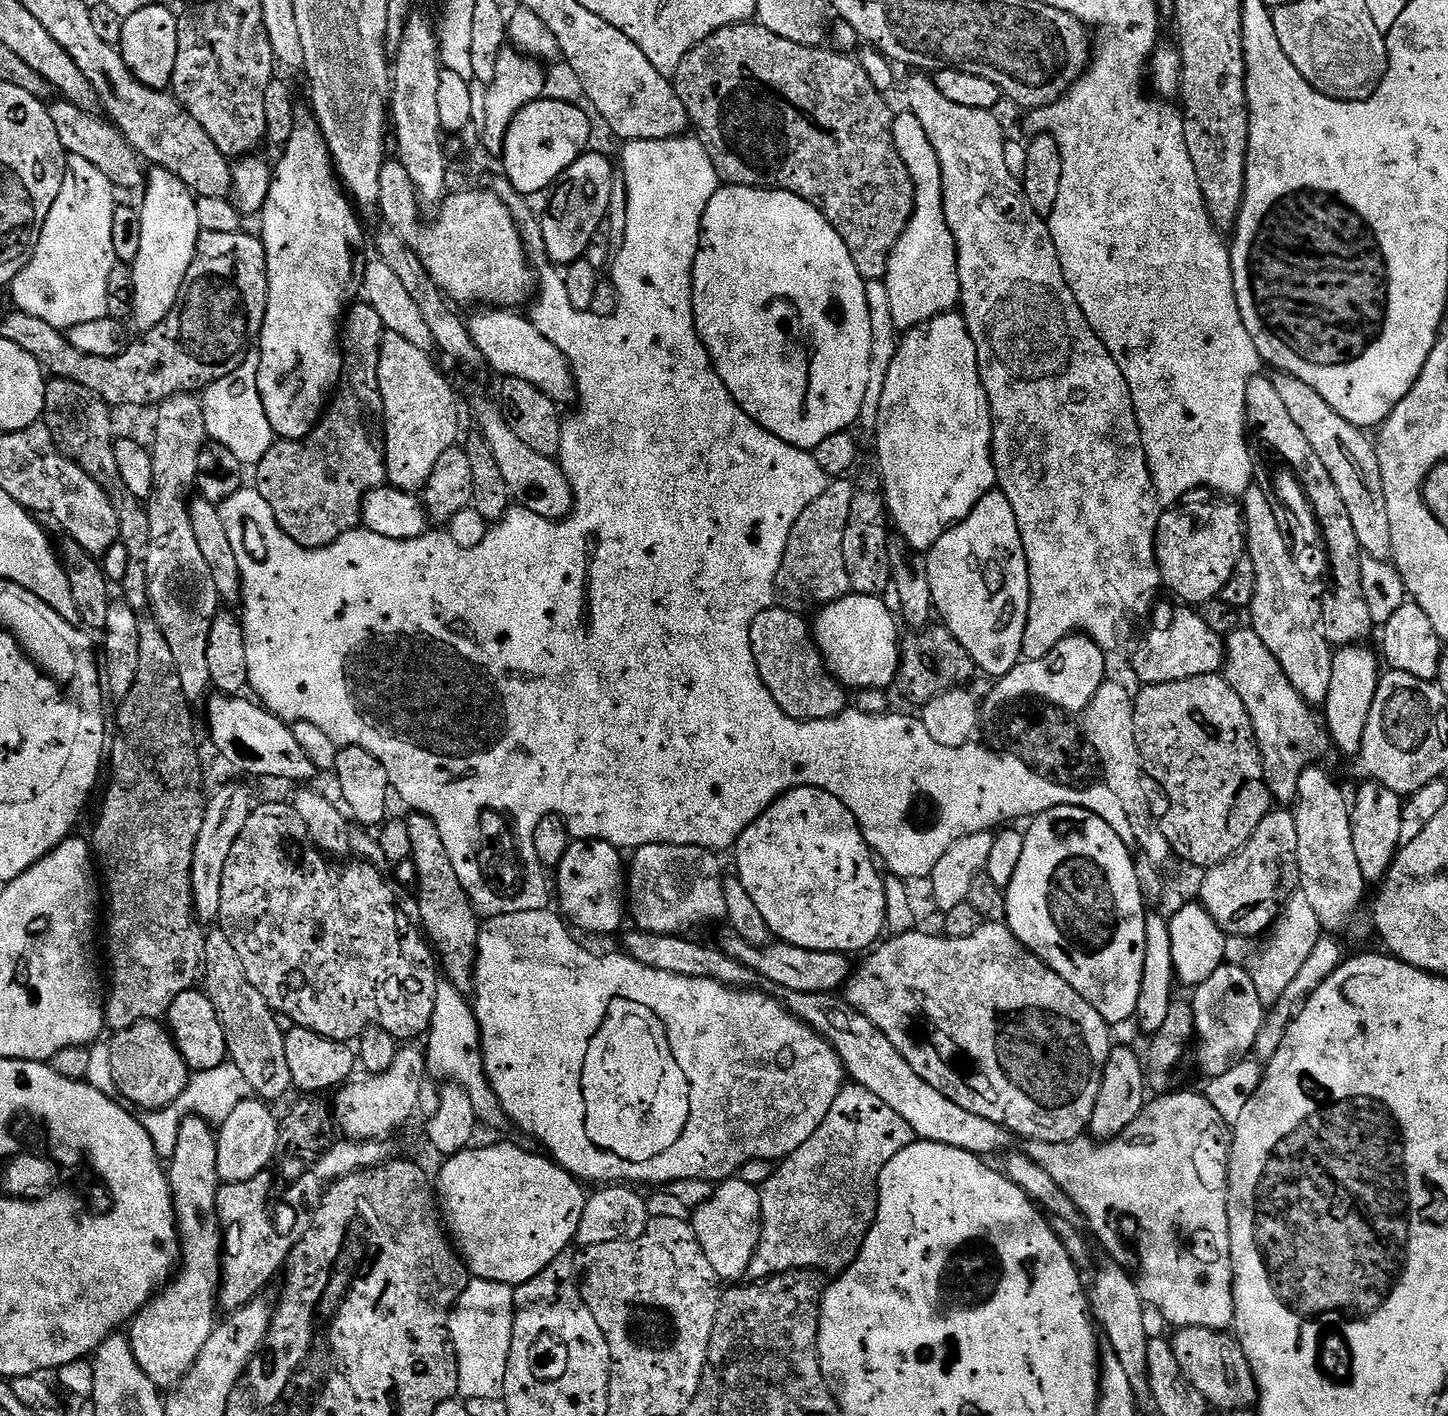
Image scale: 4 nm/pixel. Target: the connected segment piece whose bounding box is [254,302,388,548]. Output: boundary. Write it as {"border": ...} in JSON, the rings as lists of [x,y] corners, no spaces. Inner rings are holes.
{"border":[[[356,302],[342,321],[342,355],[344,369],[340,383],[331,397],[320,423],[305,440],[277,439],[267,454],[255,465],[257,492],[270,502],[270,510],[280,523],[280,529],[304,548],[324,548],[342,534],[351,532],[361,523],[360,511],[370,490],[385,487],[388,468],[384,465],[384,399],[378,382],[380,343],[385,334],[382,318],[374,314],[366,302]]]}

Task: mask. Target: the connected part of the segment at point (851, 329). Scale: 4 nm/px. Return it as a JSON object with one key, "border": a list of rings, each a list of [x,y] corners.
{"border":[[[737,184],[717,188],[714,198],[710,198],[704,211],[704,221],[700,224],[700,248],[696,251],[696,261],[692,267],[692,309],[696,333],[700,335],[713,368],[722,378],[726,390],[730,390],[734,402],[742,406],[751,420],[758,422],[770,434],[782,438],[782,442],[790,446],[801,450],[817,448],[819,444],[826,442],[826,438],[830,438],[830,434],[849,431],[864,408],[868,383],[872,380],[874,342],[865,283],[838,230],[834,230],[834,226],[830,226],[830,222],[810,202],[789,192],[777,192],[775,188],[743,188]]]}

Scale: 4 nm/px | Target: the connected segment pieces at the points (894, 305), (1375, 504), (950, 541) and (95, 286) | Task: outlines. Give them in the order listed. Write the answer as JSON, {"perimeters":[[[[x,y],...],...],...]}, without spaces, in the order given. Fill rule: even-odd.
{"perimeters":[[[[907,110],[897,111],[892,121],[894,146],[906,166],[910,170],[910,178],[914,182],[914,211],[902,238],[894,246],[888,259],[888,273],[884,275],[884,288],[888,291],[889,314],[891,325],[896,330],[918,328],[930,318],[941,316],[944,312],[953,311],[960,302],[960,279],[956,265],[956,243],[948,229],[942,198],[942,170],[938,166],[938,154],[934,154],[934,146],[930,146],[930,138],[926,138],[926,130],[922,130],[922,122],[914,118]]],[[[1277,371],[1271,373],[1270,379],[1290,418],[1294,418],[1298,430],[1306,434],[1310,446],[1314,446],[1314,454],[1322,458],[1322,466],[1330,470],[1330,478],[1334,478],[1334,486],[1338,486],[1338,494],[1342,494],[1342,502],[1346,502],[1346,514],[1350,514],[1354,534],[1358,534],[1361,553],[1376,560],[1391,561],[1392,543],[1390,518],[1386,518],[1386,494],[1382,494],[1382,474],[1376,457],[1376,445],[1369,433],[1346,422],[1346,418],[1342,418],[1342,414],[1338,414],[1338,410],[1334,410],[1334,406],[1330,406],[1322,394],[1318,394],[1318,390],[1306,386],[1306,382]]],[[[999,490],[987,492],[965,520],[938,538],[936,545],[927,553],[926,563],[935,615],[944,619],[941,620],[943,627],[958,638],[977,669],[981,673],[989,672],[992,678],[1014,670],[1024,655],[1024,635],[1030,610],[1030,574],[1022,534],[1018,530],[1018,518],[1014,518],[1014,506],[1010,506],[1006,494]]],[[[69,155],[66,178],[62,182],[62,190],[58,190],[58,198],[54,198],[54,206],[50,206],[50,214],[46,214],[46,222],[40,231],[40,237],[27,266],[12,279],[10,291],[12,300],[19,311],[34,314],[34,318],[42,318],[50,322],[50,326],[67,330],[82,322],[94,322],[108,315],[106,302],[106,285],[110,283],[110,270],[118,263],[114,254],[114,214],[118,207],[117,189],[111,180],[98,166],[86,162],[85,158]]]]}

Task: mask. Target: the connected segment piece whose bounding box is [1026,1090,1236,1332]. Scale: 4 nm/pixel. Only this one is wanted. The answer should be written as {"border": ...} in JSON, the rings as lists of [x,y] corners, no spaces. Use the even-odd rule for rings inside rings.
{"border":[[[1177,1090],[1167,1094],[1157,1095],[1156,1100],[1149,1099],[1144,1109],[1122,1130],[1122,1134],[1112,1137],[1110,1140],[1097,1142],[1092,1138],[1071,1140],[1065,1144],[1051,1144],[1041,1140],[1029,1140],[1026,1144],[1026,1154],[1046,1172],[1066,1195],[1078,1206],[1078,1210],[1084,1215],[1084,1224],[1087,1231],[1100,1239],[1100,1244],[1108,1248],[1112,1244],[1112,1215],[1121,1212],[1124,1216],[1136,1220],[1140,1227],[1140,1268],[1144,1271],[1144,1277],[1139,1277],[1140,1296],[1149,1309],[1157,1308],[1160,1316],[1168,1324],[1173,1324],[1173,1329],[1181,1328],[1209,1328],[1215,1332],[1223,1332],[1233,1327],[1236,1315],[1234,1314],[1234,1294],[1232,1293],[1232,1255],[1230,1254],[1230,1222],[1228,1221],[1228,1153],[1230,1151],[1230,1128],[1225,1124],[1222,1116],[1210,1104],[1204,1094],[1199,1091],[1184,1092]]]}

